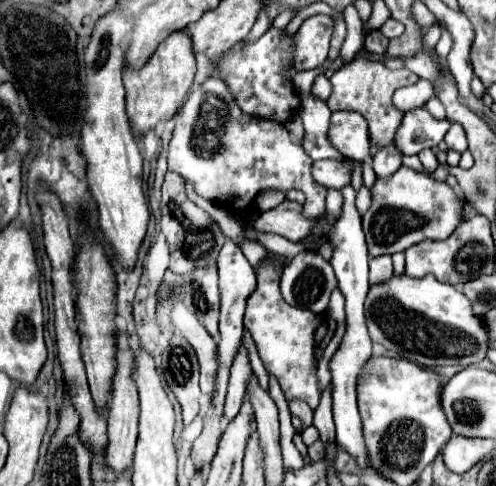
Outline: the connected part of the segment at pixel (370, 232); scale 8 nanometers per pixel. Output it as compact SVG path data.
M402 166L394 176L388 180L376 180L372 188L372 206L364 214L364 232L366 232L366 242L368 242L368 252L370 256L382 256L382 254L394 254L394 252L404 252L412 244L418 244L420 240L444 240L448 238L460 224L464 222L464 204L450 188L446 182L436 182L432 176L414 172L406 166Z

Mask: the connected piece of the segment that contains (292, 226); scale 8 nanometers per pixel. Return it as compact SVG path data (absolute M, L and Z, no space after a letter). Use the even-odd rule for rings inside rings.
M284 200L280 206L260 212L254 220L254 226L262 232L280 234L292 242L300 242L312 230L316 220L304 220L302 206L298 202Z

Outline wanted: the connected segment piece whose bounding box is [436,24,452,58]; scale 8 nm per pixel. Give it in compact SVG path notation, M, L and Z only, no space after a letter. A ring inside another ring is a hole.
M442 24L442 38L440 38L438 46L436 46L436 54L438 54L440 58L446 58L446 56L448 56L448 52L450 52L450 48L452 48L452 38L450 38L450 34L448 34L446 26Z

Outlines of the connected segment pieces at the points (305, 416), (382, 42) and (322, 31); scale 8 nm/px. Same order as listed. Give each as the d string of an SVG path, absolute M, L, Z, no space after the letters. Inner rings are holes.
M292 400L292 404L288 404L288 406L290 406L290 412L302 420L302 426L296 430L296 434L302 434L308 426L312 426L312 414L314 412L302 400L300 402L298 400Z
M374 30L374 32L370 32L366 36L366 48L370 52L374 52L374 54L384 54L386 48L388 48L388 38L386 36L380 36L380 32Z
M316 14L302 22L294 34L294 62L296 72L320 68L328 58L328 44L332 36L334 20L324 14Z

